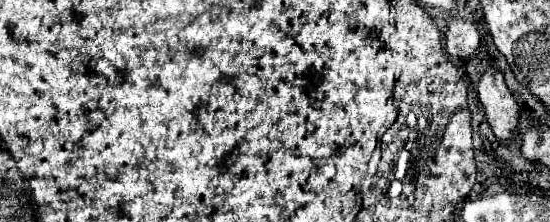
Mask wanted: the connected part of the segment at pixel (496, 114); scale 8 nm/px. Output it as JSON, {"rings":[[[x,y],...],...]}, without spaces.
{"rings":[[[489,68],[481,76],[479,100],[485,108],[485,116],[493,134],[505,144],[509,144],[519,124],[519,106],[509,88],[505,86],[503,74],[499,70]]]}

